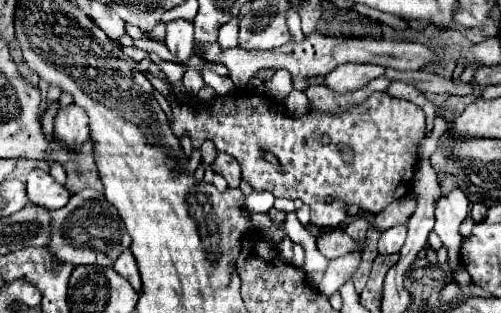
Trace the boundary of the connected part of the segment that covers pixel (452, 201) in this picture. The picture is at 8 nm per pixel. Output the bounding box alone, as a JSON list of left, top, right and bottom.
[435,189,469,271]

